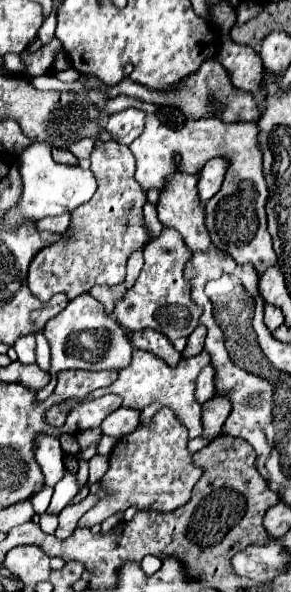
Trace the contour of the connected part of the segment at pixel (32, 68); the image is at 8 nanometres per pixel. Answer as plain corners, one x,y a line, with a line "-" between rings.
55,37
50,43
42,45
35,53
24,50
20,54
20,57
26,66
28,74
36,77
44,75
47,72
61,49
62,43

